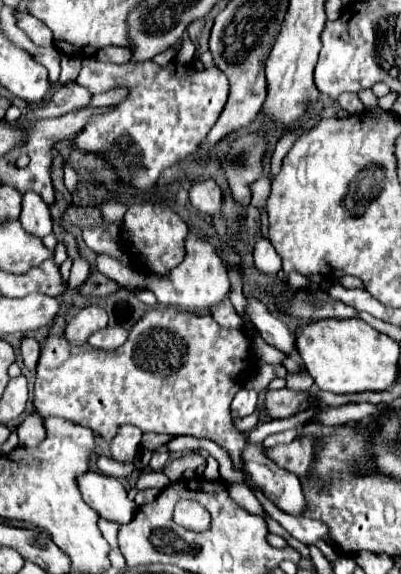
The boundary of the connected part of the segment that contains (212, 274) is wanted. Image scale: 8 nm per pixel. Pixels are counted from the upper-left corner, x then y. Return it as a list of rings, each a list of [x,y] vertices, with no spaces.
[[[192,232],[188,234],[186,240],[186,258],[180,266],[172,268],[168,274],[164,276],[156,276],[156,274],[146,273],[142,269],[133,269],[123,264],[119,265],[119,261],[105,254],[98,254],[96,258],[96,266],[108,278],[112,278],[122,286],[127,288],[145,287],[152,290],[158,298],[160,304],[164,306],[176,306],[176,308],[186,308],[188,312],[196,312],[196,314],[208,314],[214,310],[214,306],[222,304],[228,298],[230,292],[230,280],[228,280],[228,272],[220,260],[220,256],[216,254],[216,250],[198,234]]]

